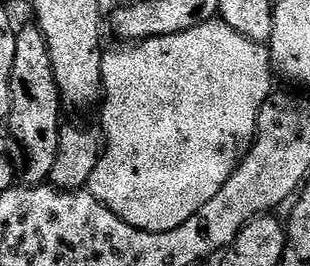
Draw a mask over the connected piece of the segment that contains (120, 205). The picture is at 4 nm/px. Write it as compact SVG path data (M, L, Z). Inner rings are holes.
M220 20L204 22L187 32L147 38L121 49L125 50L101 56L103 101L99 111L104 146L87 189L127 224L147 232L167 232L191 220L233 174L239 161L237 150L244 151L257 133L261 105L274 89L275 67L262 43L239 36ZM196 106L221 107L205 110L197 119L193 118Z

